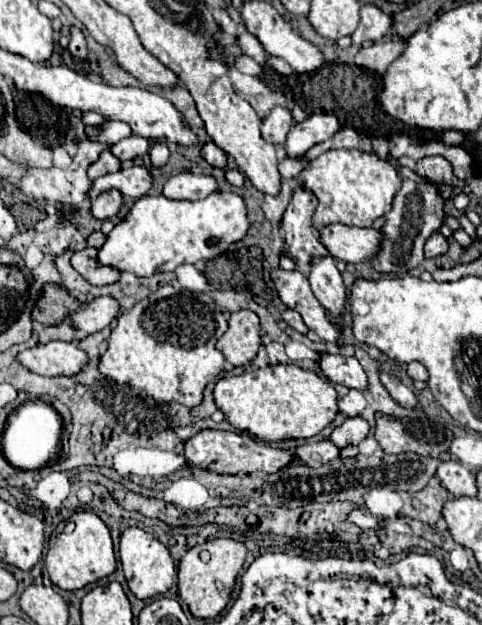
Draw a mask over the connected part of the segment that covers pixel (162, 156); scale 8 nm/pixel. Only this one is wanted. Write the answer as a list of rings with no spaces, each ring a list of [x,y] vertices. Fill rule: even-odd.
[[[157,142],[153,148],[151,148],[151,162],[153,166],[163,166],[169,158],[169,148],[163,144],[163,142]]]

